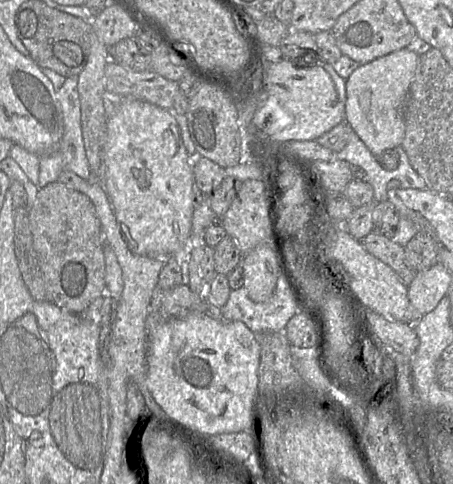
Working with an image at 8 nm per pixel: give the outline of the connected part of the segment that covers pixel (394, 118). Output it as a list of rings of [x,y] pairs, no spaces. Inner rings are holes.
[[[407,48],[360,64],[346,79],[345,119],[374,156],[402,144],[405,107],[419,55]]]

